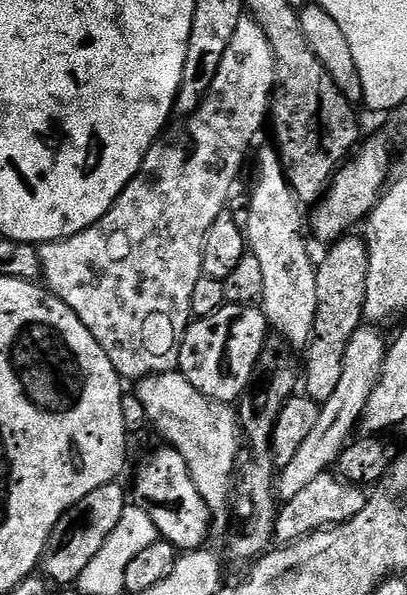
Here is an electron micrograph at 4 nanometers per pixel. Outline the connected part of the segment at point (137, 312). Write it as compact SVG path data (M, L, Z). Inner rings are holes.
M248 20L241 21L236 27L236 36L230 38L230 46L226 46L226 54L222 54L222 62L214 74L214 82L210 82L210 90L205 94L204 101L196 107L191 116L187 117L188 136L172 136L169 140L161 139L153 144L152 149L144 156L144 166L140 175L135 176L125 186L122 194L114 202L114 206L110 206L110 210L102 214L102 218L94 222L94 226L82 230L77 236L39 245L40 270L47 291L57 300L62 301L82 322L82 326L86 326L86 330L90 330L90 334L96 339L98 346L102 346L102 350L108 355L114 370L121 378L128 379L129 376L132 382L139 382L146 376L157 376L159 372L171 372L177 367L178 328L176 332L176 323L179 322L180 315L185 315L190 298L194 294L194 286L202 278L201 254L204 253L204 238L212 223L225 211L224 203L227 202L228 195L231 194L232 187L236 184L236 175L240 172L244 155L247 154L248 147L251 146L252 139L255 138L262 124L264 114L269 113L270 101L273 99L272 83L276 84L277 80L278 69L275 57L263 29L261 27L259 29Z

